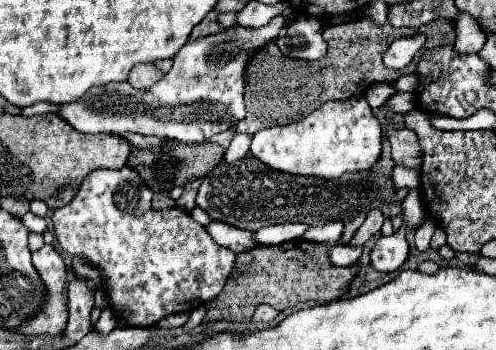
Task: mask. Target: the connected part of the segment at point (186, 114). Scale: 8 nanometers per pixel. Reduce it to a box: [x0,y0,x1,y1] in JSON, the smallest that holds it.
[57,16,287,144]

